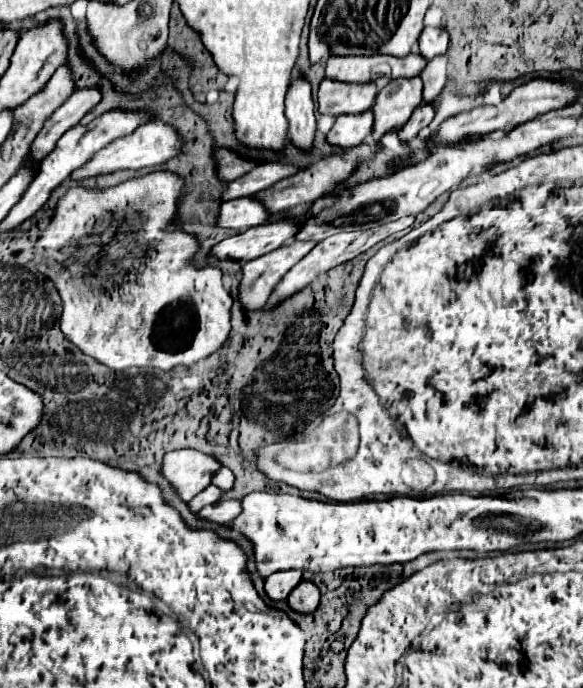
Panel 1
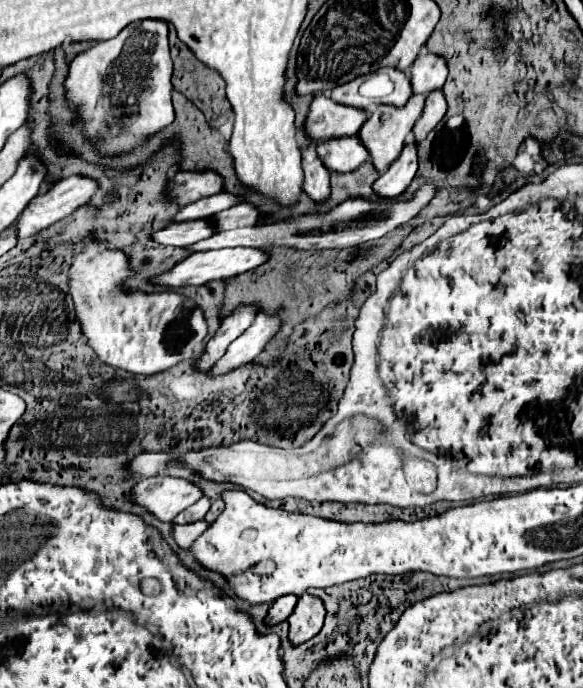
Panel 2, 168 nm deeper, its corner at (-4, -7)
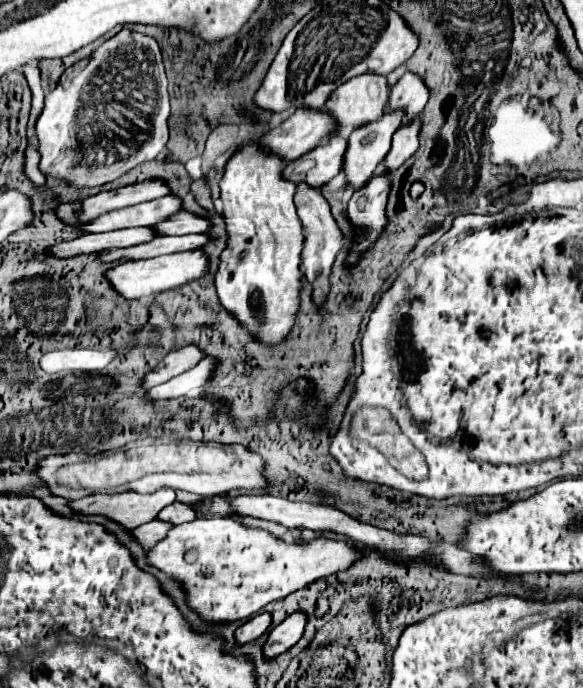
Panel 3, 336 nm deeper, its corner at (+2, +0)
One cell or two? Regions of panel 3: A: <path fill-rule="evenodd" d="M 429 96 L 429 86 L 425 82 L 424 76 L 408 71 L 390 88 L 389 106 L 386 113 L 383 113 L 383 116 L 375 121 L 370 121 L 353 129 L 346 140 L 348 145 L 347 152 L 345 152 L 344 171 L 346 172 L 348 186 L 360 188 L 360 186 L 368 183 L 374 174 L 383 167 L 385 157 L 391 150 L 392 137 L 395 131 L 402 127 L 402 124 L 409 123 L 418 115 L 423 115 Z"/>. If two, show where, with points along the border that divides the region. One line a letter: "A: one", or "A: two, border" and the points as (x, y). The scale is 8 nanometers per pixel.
A: two, border (388, 110), (399, 108), (404, 113), (403, 123)

